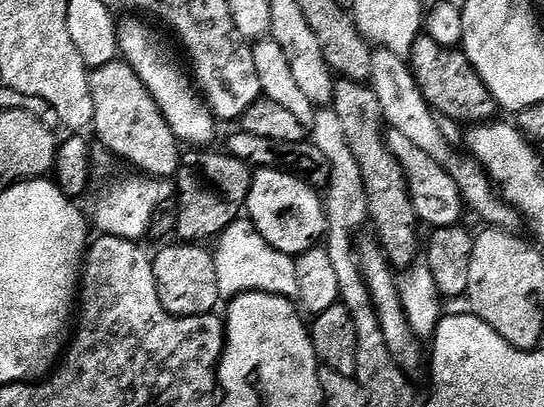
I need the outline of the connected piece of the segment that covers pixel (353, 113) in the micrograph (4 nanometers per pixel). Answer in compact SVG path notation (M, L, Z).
M339 77L334 84L332 109L336 112L336 116L340 116L340 124L344 128L344 140L348 140L348 148L352 148L356 164L360 164L360 176L364 176L364 188L370 209L370 222L378 233L376 235L378 245L386 253L391 267L406 268L417 263L420 258L418 213L410 199L404 168L396 160L396 156L392 156L386 143L380 100L376 100L373 86L366 82L353 82Z

